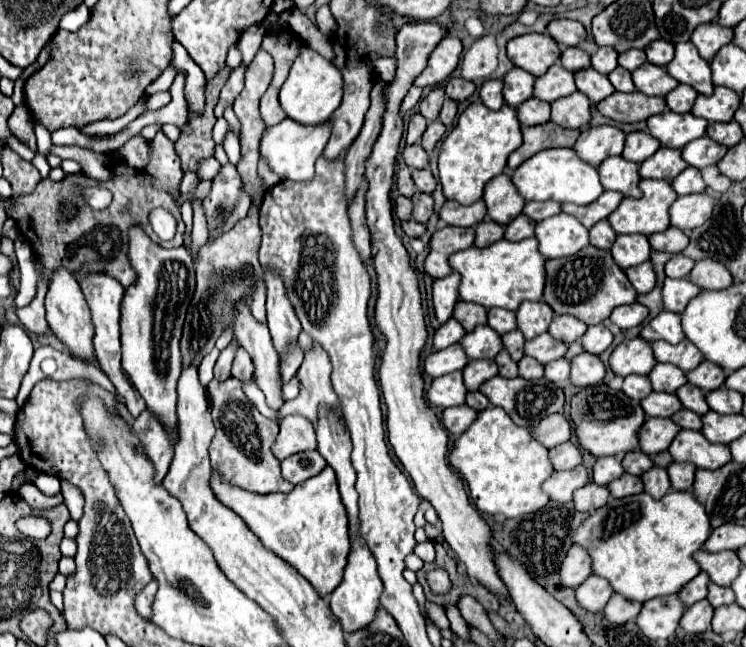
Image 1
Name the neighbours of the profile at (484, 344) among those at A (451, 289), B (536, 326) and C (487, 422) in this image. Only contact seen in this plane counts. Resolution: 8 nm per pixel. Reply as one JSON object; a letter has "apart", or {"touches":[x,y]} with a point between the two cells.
{"A":"apart","B":"apart","C":"apart"}

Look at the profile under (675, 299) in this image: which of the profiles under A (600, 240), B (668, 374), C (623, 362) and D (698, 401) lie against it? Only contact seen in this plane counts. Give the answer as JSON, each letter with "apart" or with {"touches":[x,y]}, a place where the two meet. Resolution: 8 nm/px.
{"A":"apart","B":"apart","C":"apart","D":"apart"}

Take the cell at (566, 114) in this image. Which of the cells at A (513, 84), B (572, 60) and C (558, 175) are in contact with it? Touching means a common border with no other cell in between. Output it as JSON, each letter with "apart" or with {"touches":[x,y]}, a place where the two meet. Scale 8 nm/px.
{"A":"apart","B":"apart","C":"apart"}

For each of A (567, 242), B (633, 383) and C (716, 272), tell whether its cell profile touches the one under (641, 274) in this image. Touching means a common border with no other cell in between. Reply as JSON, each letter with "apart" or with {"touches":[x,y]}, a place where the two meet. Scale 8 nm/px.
{"A":"apart","B":"apart","C":"apart"}

